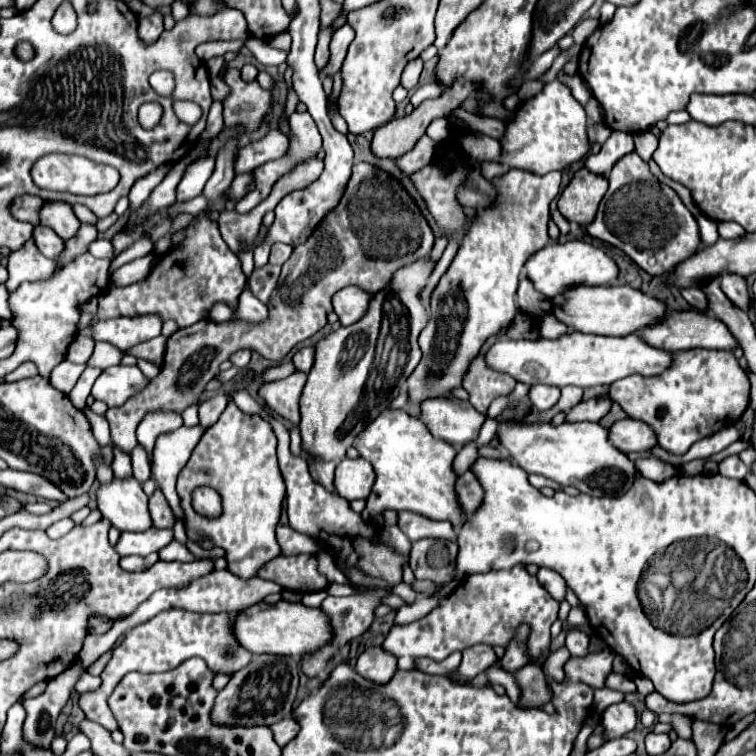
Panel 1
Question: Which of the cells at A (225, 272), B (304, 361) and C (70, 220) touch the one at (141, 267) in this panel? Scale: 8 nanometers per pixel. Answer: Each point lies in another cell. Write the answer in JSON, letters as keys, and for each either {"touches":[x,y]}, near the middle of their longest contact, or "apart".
{"A":{"touches":[136,280]},"B":"apart","C":"apart"}

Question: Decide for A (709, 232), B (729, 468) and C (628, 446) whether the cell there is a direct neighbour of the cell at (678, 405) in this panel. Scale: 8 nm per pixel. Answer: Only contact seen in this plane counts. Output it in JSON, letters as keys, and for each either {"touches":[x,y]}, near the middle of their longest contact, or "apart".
{"A":"apart","B":"apart","C":{"touches":[646,425]}}

